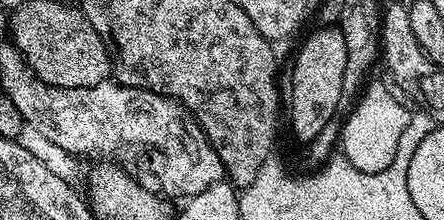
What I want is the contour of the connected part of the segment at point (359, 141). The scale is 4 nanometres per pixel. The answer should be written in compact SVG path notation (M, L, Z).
M382 83L365 85L348 114L352 115L342 122L342 126L348 129L348 148L342 152L343 157L354 164L354 168L367 174L382 172L398 152L398 140L402 140L402 132L406 132L409 113L409 107L404 107Z

